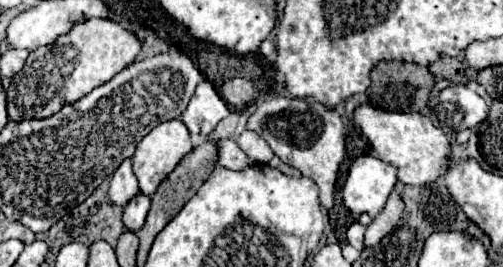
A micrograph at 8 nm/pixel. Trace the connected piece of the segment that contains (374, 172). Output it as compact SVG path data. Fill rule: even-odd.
M362 155L362 157L356 157L350 165L350 173L348 173L348 179L344 183L344 189L342 189L342 197L344 197L344 205L354 213L354 215L370 215L370 217L376 217L386 201L388 201L388 195L392 193L396 185L396 169L376 157L370 157L370 155Z

